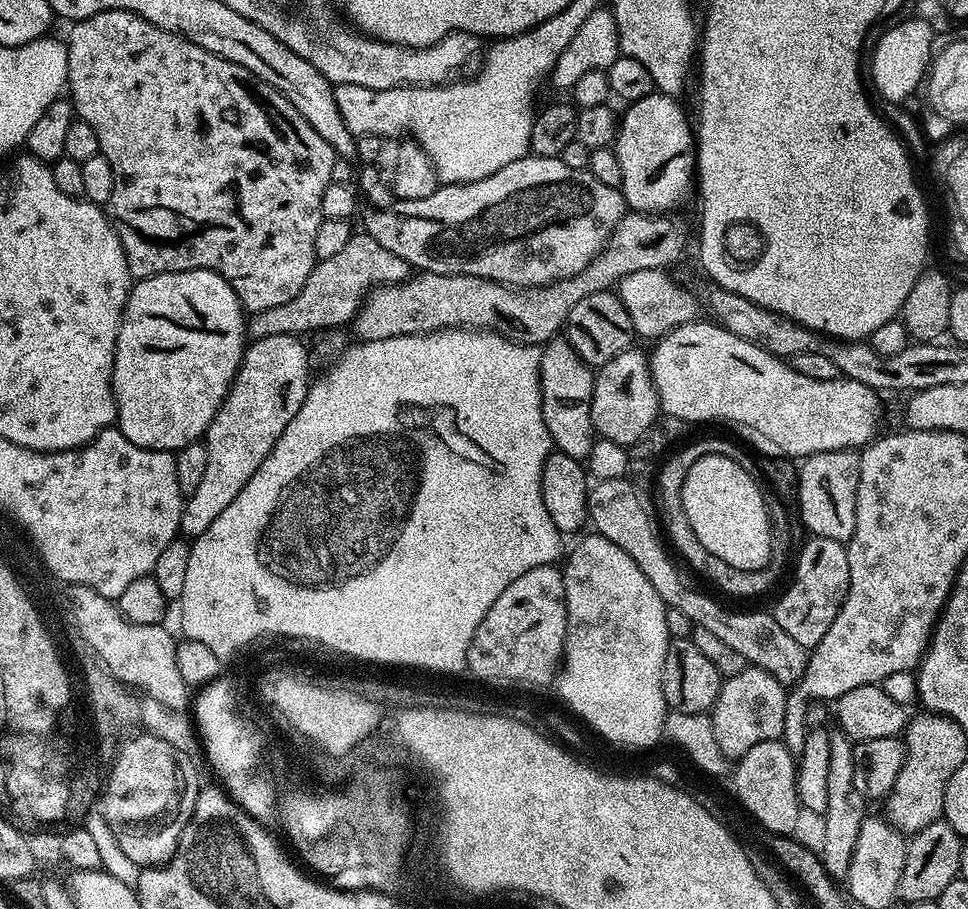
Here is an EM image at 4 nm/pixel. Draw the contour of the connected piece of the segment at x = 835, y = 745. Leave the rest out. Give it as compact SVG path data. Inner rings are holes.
M839 730L828 732L830 738L830 771L826 785L826 810L822 814L824 820L824 837L818 843L820 860L826 870L834 878L848 875L850 858L854 854L854 842L858 842L858 830L866 815L866 798L858 790L854 782L854 744L848 735Z

